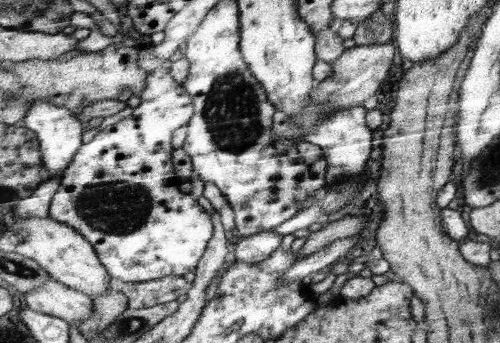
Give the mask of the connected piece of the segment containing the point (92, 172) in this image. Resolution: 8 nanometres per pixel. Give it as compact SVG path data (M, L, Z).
M158 68L146 78L140 104L130 116L93 132L74 154L73 161L60 175L60 187L52 196L49 217L75 228L93 243L101 262L111 276L124 282L140 283L169 275L186 275L204 257L212 237L210 215L194 197L178 189L180 178L172 169L172 133L193 117L193 96L170 75L170 69Z

